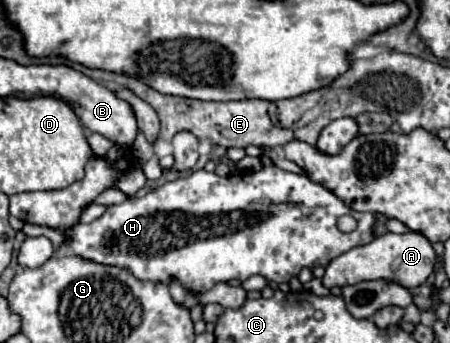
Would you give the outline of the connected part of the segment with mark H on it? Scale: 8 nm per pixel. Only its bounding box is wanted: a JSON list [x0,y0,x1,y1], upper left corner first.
[22,165,374,291]

